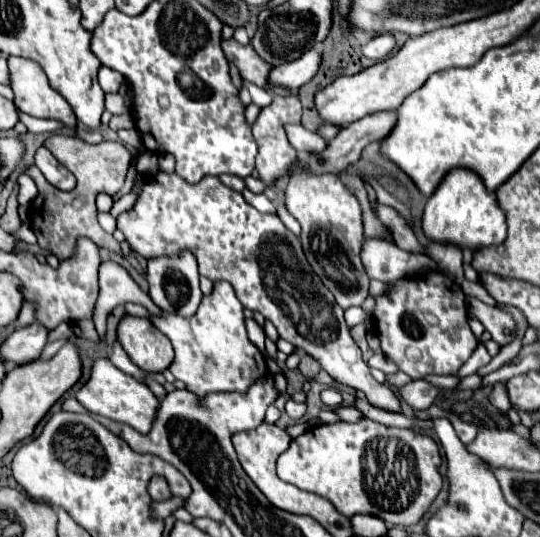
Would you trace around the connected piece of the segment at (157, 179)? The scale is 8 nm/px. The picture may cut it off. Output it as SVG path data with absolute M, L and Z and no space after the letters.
M159 172L145 178L135 206L117 218L117 228L125 234L129 246L147 260L157 256L177 256L181 254L181 250L189 250L197 260L201 276L207 276L213 282L229 282L245 308L261 312L267 320L271 320L283 340L291 342L299 350L305 350L339 384L365 392L367 400L377 408L391 412L401 410L397 394L391 388L379 384L369 374L369 366L363 362L361 350L351 338L349 328L343 320L343 308L335 302L333 294L323 286L319 276L309 266L299 238L283 226L277 214L257 212L251 204L245 202L239 192L227 188L217 176L205 176L197 184L187 184L177 174Z

